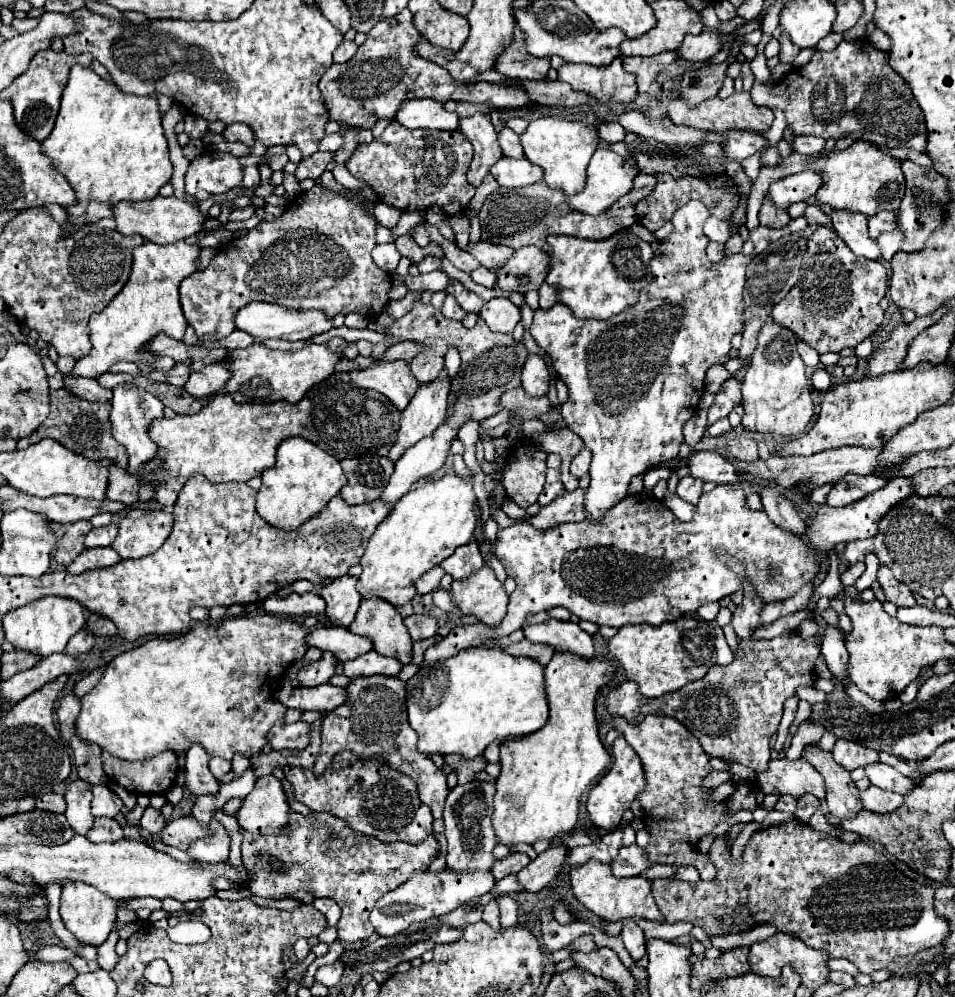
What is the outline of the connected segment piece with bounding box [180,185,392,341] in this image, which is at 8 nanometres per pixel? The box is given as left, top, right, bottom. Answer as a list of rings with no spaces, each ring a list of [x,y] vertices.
[[[314,185],[314,199],[306,193],[298,195],[282,217],[274,221],[262,221],[248,235],[223,245],[218,255],[204,271],[196,271],[180,283],[180,303],[188,325],[194,327],[198,339],[224,339],[234,327],[234,313],[252,301],[276,303],[290,309],[322,309],[326,317],[334,319],[338,313],[358,313],[364,317],[378,315],[388,303],[388,291],[392,277],[372,261],[372,249],[376,247],[376,217],[362,203],[366,201],[362,191],[352,191],[354,197],[346,197],[328,187]]]

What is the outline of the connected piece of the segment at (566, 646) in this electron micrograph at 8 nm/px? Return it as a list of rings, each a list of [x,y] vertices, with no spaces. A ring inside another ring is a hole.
[[[538,613],[526,621],[522,631],[528,641],[550,645],[556,653],[572,653],[582,659],[594,657],[592,637],[578,623],[558,621],[548,617],[548,613]]]

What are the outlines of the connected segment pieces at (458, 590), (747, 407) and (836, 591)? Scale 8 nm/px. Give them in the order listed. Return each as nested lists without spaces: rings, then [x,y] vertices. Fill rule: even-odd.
[[[486,565],[474,577],[454,581],[450,593],[464,615],[476,615],[486,625],[500,625],[506,615],[508,593]]]
[[[768,321],[758,333],[758,347],[752,353],[746,377],[742,381],[744,419],[742,427],[748,431],[762,431],[780,437],[794,437],[802,433],[812,415],[814,403],[810,393],[810,379],[806,377],[806,365],[798,355],[798,337],[784,325]]]
[[[831,549],[830,553],[828,553],[830,559],[829,570],[826,574],[823,582],[816,587],[814,594],[812,595],[812,611],[808,613],[807,619],[810,619],[814,616],[813,608],[816,607],[818,600],[821,597],[827,597],[829,599],[836,598],[839,594],[842,593],[842,584],[839,579],[840,575],[838,572],[838,567],[840,564],[840,560],[836,549]]]

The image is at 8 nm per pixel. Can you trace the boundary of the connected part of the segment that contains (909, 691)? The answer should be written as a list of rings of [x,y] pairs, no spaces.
[[[922,668],[920,671],[919,676],[917,677],[917,679],[913,680],[902,692],[902,694],[900,693],[899,695],[899,699],[902,701],[903,704],[908,704],[911,703],[912,701],[915,700],[916,695],[918,693],[919,690],[919,685],[922,684],[925,679],[923,678],[923,676],[921,675],[923,672],[925,671],[925,668]]]

